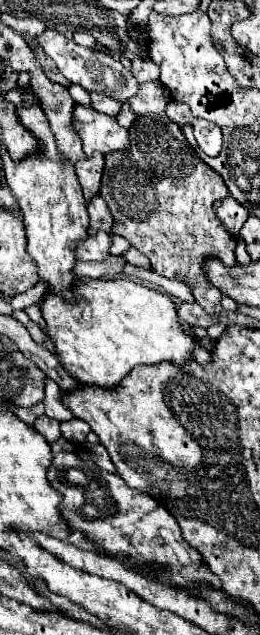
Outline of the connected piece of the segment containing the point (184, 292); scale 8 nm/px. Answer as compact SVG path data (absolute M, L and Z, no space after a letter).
M127 263L123 267L123 273L129 275L129 277L135 277L135 279L141 279L141 281L147 281L151 287L155 287L157 291L169 295L169 297L175 297L179 301L185 301L185 303L193 303L193 295L191 295L191 289L181 283L181 281L175 281L175 279L165 279L161 275L157 275L155 271L151 269L141 269L141 267L133 267L131 263Z

